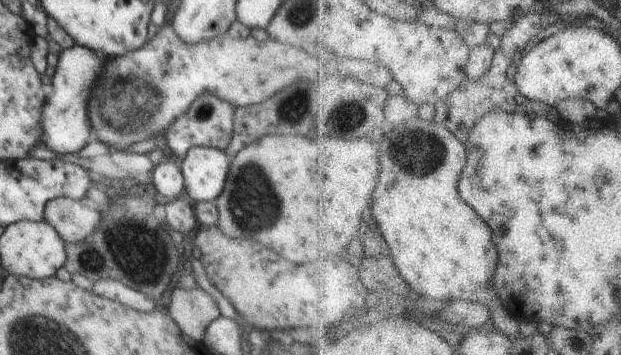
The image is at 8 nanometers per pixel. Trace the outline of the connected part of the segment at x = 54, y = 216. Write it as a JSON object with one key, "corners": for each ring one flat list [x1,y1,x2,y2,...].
{"corners":[[66,197,52,199,43,209,43,221,49,223,65,243,85,240,100,220,100,211]]}

